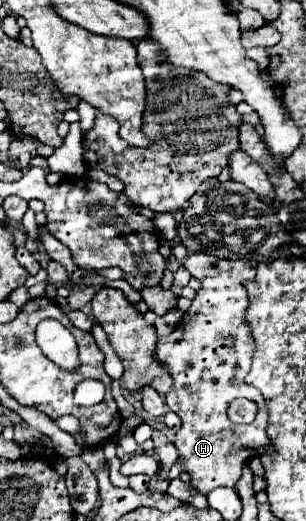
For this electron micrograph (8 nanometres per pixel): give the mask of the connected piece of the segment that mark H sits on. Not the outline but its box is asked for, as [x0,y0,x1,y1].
[156,253,274,495]

